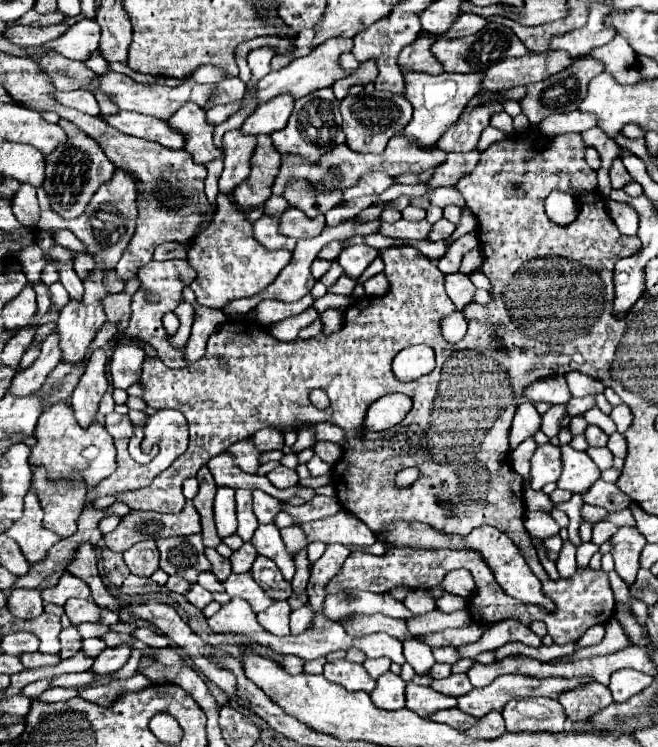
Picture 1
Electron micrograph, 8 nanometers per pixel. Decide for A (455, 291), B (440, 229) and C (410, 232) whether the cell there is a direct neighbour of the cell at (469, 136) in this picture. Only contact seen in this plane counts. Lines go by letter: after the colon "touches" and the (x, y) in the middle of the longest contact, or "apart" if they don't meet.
A: apart
B: apart
C: apart

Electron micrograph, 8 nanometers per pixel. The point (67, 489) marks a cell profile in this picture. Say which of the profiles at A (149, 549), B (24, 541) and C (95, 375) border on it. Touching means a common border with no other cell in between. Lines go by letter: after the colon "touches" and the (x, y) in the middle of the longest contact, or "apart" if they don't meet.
A: apart
B: touches (43, 513)
C: apart

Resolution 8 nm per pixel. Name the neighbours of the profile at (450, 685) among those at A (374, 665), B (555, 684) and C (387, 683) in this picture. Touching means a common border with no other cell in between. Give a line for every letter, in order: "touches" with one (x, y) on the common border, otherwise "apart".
A: apart
B: touches (465, 692)
C: apart

